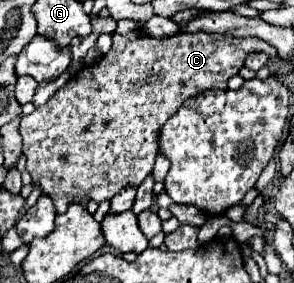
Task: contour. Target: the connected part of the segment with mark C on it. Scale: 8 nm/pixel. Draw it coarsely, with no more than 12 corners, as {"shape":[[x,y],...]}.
{"shape":[[113,33],[21,117],[57,213],[153,171],[163,123],[275,47]]}

